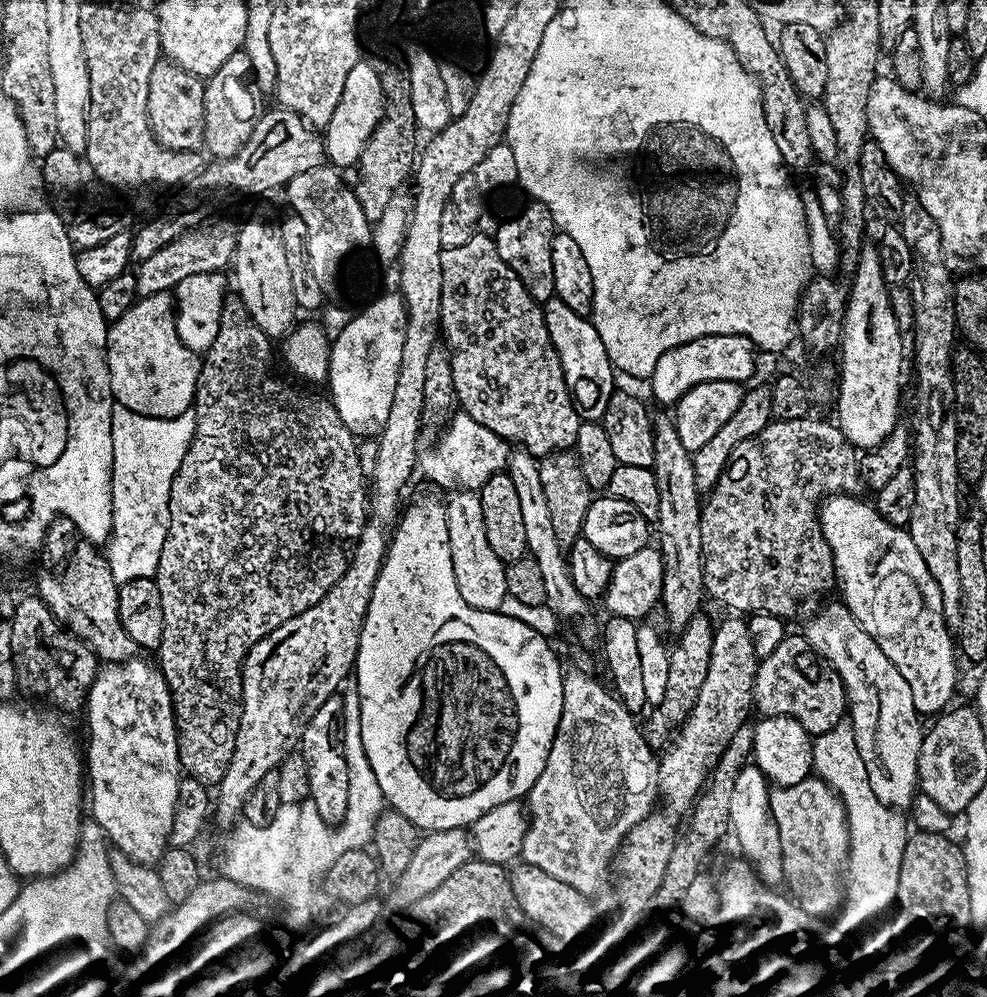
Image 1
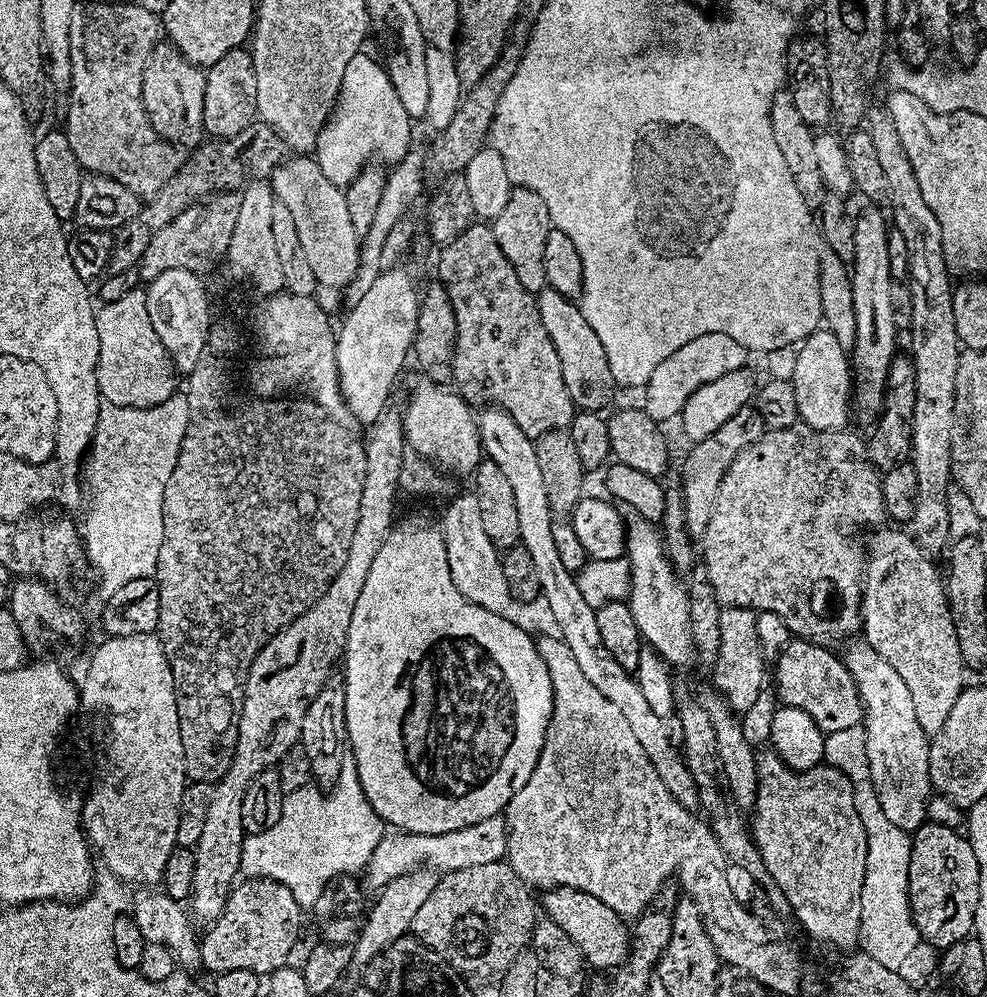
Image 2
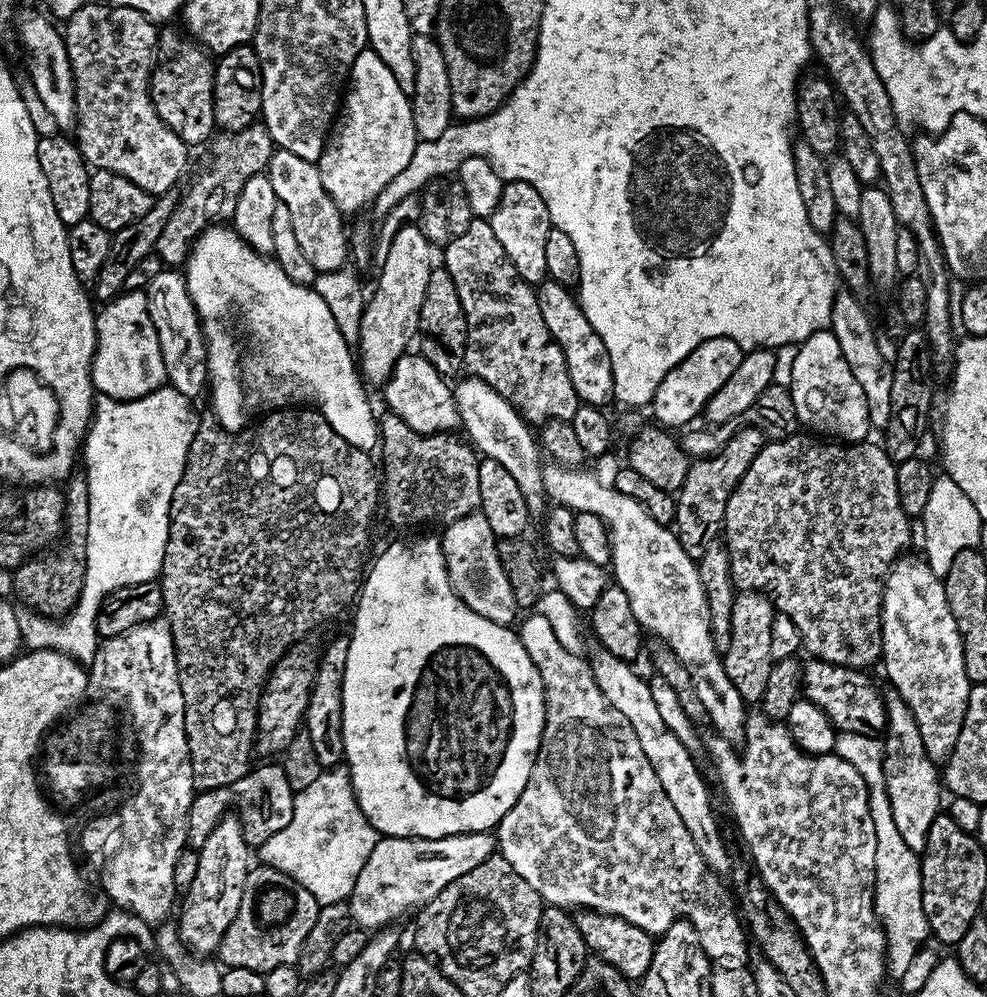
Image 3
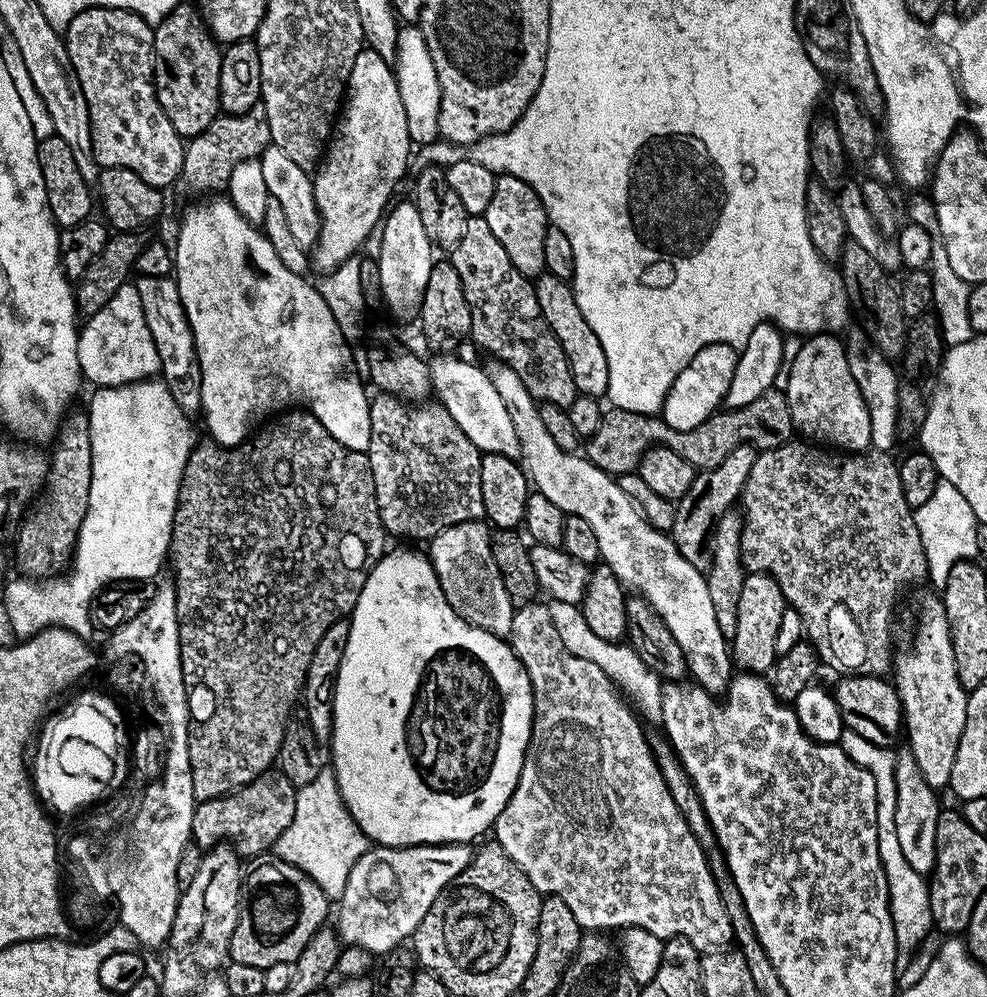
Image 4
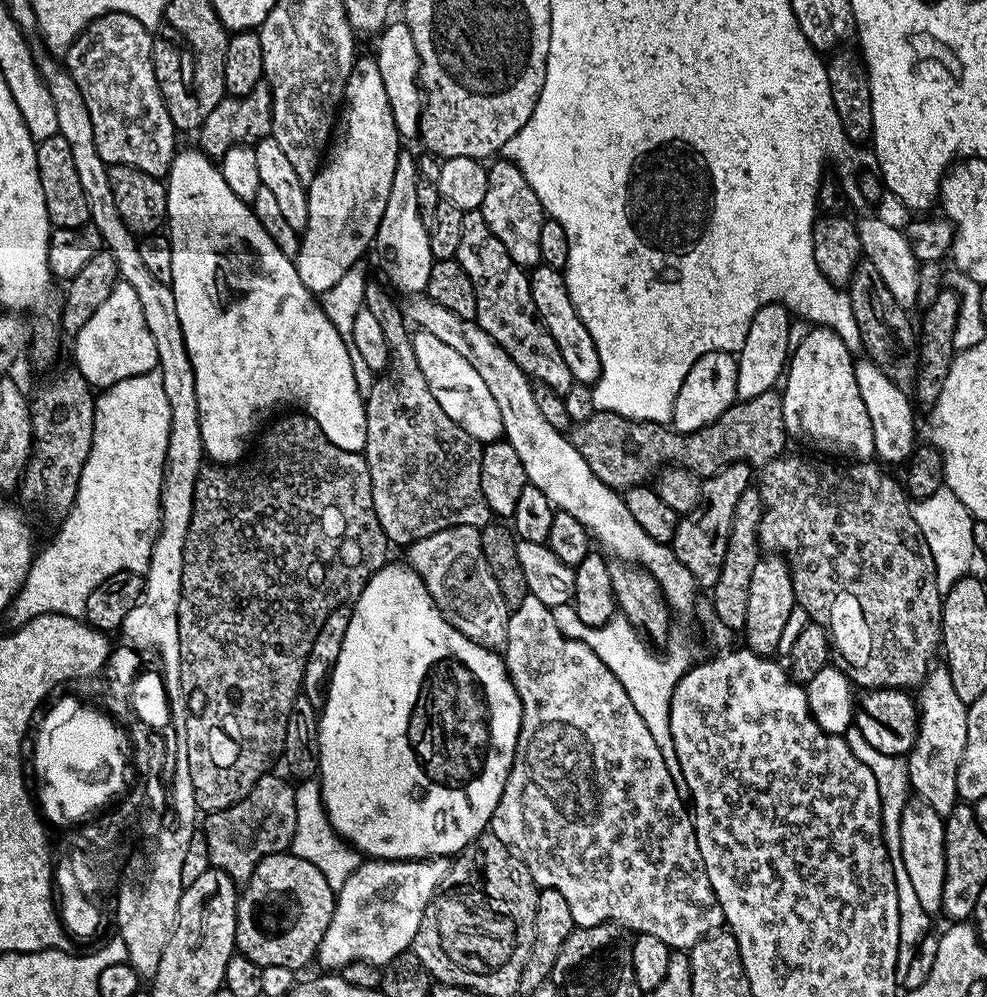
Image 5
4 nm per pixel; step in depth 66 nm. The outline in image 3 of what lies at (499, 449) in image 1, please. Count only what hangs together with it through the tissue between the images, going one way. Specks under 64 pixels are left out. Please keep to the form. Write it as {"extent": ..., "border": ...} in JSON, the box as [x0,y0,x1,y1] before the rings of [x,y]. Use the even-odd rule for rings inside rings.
{"extent":[382,354,461,434],"border":[[[423,354],[401,356],[382,388],[384,400],[388,403],[387,411],[404,420],[414,431],[423,434],[451,433],[459,429],[461,420],[453,396],[453,385],[447,384],[440,377],[440,372],[441,369],[431,364]]]}

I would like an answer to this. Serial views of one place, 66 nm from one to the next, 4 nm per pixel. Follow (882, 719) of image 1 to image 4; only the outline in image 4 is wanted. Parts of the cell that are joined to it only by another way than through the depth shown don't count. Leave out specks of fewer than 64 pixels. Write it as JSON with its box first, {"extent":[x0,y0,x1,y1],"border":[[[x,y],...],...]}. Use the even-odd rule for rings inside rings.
{"extent":[894,750,942,874],"border":[[[910,750],[895,753],[894,782],[898,790],[898,806],[894,810],[894,826],[898,830],[898,842],[902,845],[902,854],[914,870],[921,874],[931,873],[936,864],[936,835],[938,834],[938,818],[942,811],[942,803],[937,789],[932,788],[922,778],[922,770],[918,770],[918,762]]]}

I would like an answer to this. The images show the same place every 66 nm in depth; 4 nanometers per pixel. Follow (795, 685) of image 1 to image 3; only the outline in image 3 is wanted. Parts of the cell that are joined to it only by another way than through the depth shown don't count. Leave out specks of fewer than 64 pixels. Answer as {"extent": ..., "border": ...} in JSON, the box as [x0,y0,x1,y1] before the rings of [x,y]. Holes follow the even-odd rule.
{"extent":[802,659,888,737],"border":[[[809,659],[803,665],[802,696],[814,702],[830,718],[837,733],[853,732],[879,737],[888,726],[888,711],[884,705],[885,693],[876,689],[867,671],[831,664],[825,660]]]}

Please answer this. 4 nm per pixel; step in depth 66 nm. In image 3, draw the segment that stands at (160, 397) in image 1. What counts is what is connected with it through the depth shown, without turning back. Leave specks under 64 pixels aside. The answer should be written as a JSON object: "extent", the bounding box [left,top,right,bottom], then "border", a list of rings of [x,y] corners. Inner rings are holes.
{"extent":[92,291,168,400],"border":[[[121,291],[115,300],[107,301],[99,309],[96,317],[96,352],[92,355],[92,386],[100,396],[108,396],[112,400],[140,400],[151,396],[165,387],[168,375],[162,362],[162,350],[158,346],[158,334],[154,330],[154,322],[150,322],[148,313],[147,291]]]}

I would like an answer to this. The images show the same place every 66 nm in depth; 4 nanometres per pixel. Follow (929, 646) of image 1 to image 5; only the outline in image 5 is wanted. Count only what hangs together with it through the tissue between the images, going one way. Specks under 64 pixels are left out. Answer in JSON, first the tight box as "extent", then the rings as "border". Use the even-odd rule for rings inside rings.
{"extent":[906,666,968,817],"border":[[[936,666],[929,671],[918,689],[918,707],[920,725],[916,745],[906,757],[908,782],[911,791],[919,799],[945,817],[958,802],[958,766],[962,766],[962,754],[966,750],[968,721],[968,705],[962,702],[962,698],[958,698],[947,667]]]}

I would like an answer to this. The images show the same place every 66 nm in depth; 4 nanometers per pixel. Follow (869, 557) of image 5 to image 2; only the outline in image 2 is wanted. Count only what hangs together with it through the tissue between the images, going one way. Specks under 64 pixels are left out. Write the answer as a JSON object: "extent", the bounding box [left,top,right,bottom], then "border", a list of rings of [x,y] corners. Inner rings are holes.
{"extent":[702,426,886,646],"border":[[[807,426],[794,428],[773,428],[765,431],[764,437],[742,452],[735,459],[734,466],[726,474],[722,482],[722,490],[718,492],[718,502],[714,514],[708,523],[706,534],[702,537],[704,544],[704,566],[708,570],[706,582],[711,585],[712,592],[721,605],[730,608],[750,608],[753,612],[769,612],[778,614],[782,622],[786,622],[789,633],[793,637],[810,640],[814,644],[825,646],[843,645],[851,641],[862,628],[862,597],[864,594],[864,578],[866,575],[866,550],[851,536],[848,531],[859,524],[880,524],[886,520],[884,499],[882,498],[882,473],[871,457],[868,446],[863,439],[852,433],[852,430],[838,432],[819,432]]]}

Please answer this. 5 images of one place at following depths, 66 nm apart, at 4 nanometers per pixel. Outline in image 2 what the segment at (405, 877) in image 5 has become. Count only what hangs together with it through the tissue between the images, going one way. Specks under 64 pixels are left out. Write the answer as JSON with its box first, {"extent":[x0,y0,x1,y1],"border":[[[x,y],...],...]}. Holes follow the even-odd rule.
{"extent":[366,816,508,890],"border":[[[491,816],[465,828],[443,832],[437,836],[421,836],[418,832],[403,830],[395,834],[386,834],[378,842],[378,846],[375,846],[366,867],[366,874],[369,882],[376,887],[376,890],[380,890],[389,880],[406,876],[421,865],[439,870],[441,873],[457,872],[470,866],[486,866],[486,862],[504,860],[507,855],[508,830],[505,821],[500,816]]]}

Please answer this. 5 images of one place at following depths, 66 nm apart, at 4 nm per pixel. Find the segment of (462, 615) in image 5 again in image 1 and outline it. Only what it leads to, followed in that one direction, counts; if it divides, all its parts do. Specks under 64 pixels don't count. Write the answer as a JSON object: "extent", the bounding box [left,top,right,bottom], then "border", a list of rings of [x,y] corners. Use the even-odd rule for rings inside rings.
{"extent":[447,491,508,610],"border":[[[475,491],[453,492],[447,497],[448,533],[450,534],[450,558],[454,562],[454,578],[458,582],[458,594],[466,598],[470,606],[478,610],[499,610],[508,595],[504,561],[490,550],[486,542],[486,526],[482,522],[482,502]]]}

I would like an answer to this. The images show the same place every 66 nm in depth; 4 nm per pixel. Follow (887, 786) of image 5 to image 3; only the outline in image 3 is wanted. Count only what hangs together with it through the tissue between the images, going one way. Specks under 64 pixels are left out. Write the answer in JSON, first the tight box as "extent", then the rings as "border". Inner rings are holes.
{"extent":[835,732,929,978],"border":[[[842,732],[836,737],[835,755],[842,757],[862,778],[868,787],[870,818],[874,818],[876,835],[876,918],[884,929],[886,941],[886,972],[898,978],[906,974],[910,962],[921,955],[924,939],[929,939],[926,910],[922,910],[922,874],[920,856],[906,846],[898,826],[894,826],[894,814],[890,814],[890,798],[886,794],[884,777],[884,746],[875,736]]]}

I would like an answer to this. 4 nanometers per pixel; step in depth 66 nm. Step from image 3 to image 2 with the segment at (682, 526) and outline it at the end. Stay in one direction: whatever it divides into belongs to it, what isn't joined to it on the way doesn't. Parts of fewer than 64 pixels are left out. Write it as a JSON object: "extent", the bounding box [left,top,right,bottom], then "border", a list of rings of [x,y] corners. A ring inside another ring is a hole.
{"extent":[682,406,766,538],"border":[[[749,406],[738,410],[730,422],[718,426],[714,434],[710,434],[704,440],[695,441],[691,445],[688,457],[684,460],[684,484],[682,483],[682,495],[684,498],[684,513],[688,519],[688,533],[694,538],[702,538],[706,534],[711,515],[718,502],[718,492],[722,490],[723,479],[734,466],[735,459],[750,446],[754,446],[764,437],[766,425],[759,407]]]}

